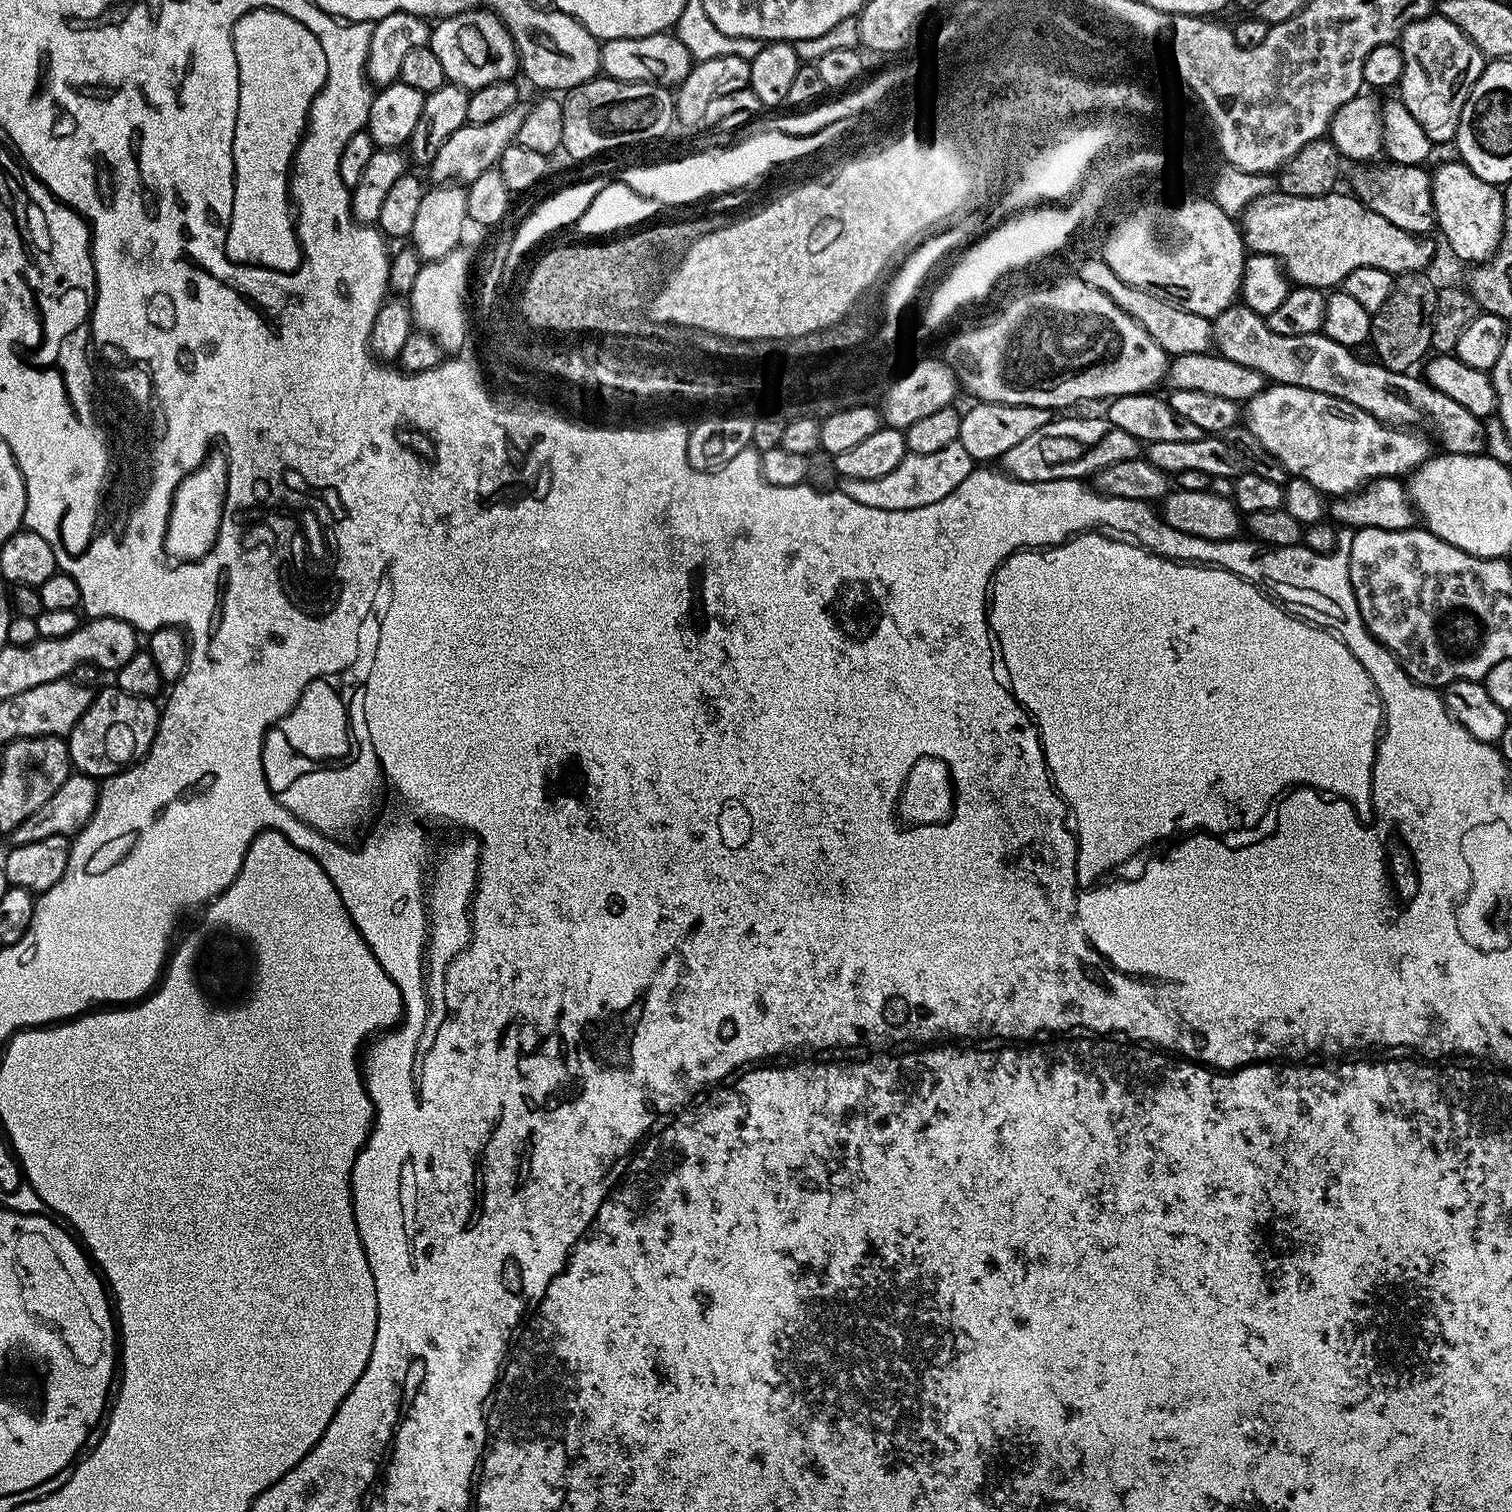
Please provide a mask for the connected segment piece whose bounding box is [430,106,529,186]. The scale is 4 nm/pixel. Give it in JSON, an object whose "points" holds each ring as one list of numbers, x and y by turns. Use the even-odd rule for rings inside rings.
{"points":[[517,106,506,110,499,118,494,118,494,122,482,124,464,124,450,138,446,138,446,143,442,145,442,150,434,158,430,166,430,172,437,185,444,186,449,182,459,182,467,186,473,184,479,176,493,171,499,165,502,154,512,144,517,143,519,130,522,128,524,119,528,116,529,109,523,106]]}

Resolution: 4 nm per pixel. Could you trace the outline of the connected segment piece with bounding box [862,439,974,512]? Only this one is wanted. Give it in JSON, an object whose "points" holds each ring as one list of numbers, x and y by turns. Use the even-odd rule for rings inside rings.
{"points":[[955,440,946,450,934,450,934,454,914,454,909,452,898,462,890,474,882,478,870,478,863,481,865,509,877,512,911,512,918,506,931,506,933,502,942,502,974,471,974,462,966,454,966,446]]}

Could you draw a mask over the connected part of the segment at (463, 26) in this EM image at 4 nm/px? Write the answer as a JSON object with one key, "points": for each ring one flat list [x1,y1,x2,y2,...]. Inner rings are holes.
{"points":[[472,9,439,19,429,33,429,48,442,63,445,79,468,92,509,80,518,70,516,44,499,16,488,9]]}

